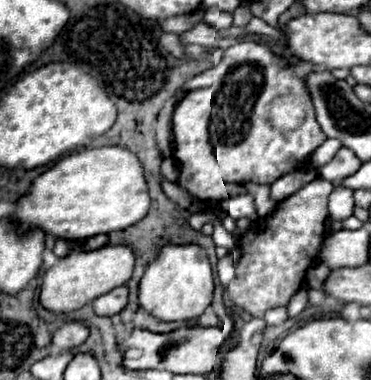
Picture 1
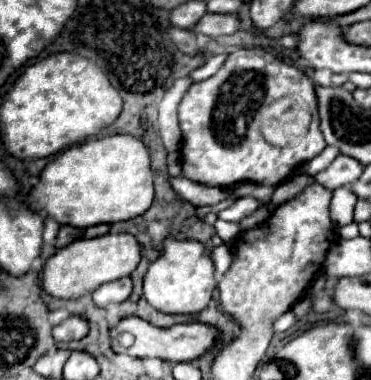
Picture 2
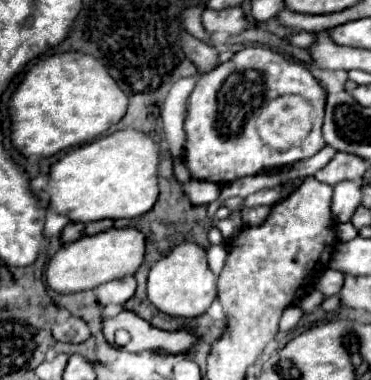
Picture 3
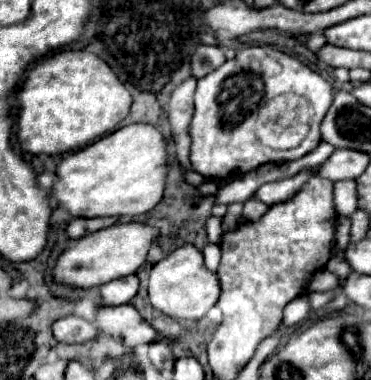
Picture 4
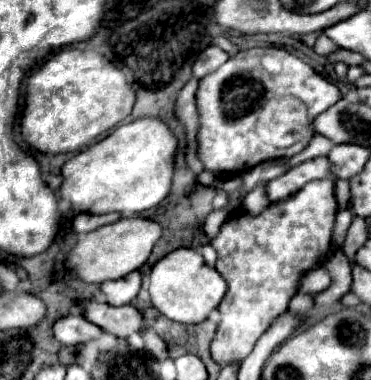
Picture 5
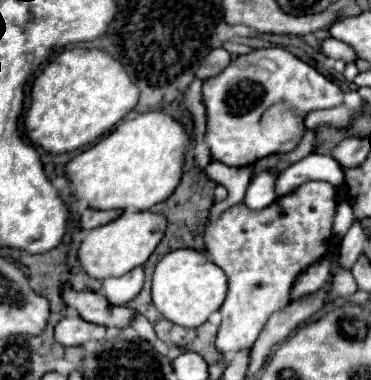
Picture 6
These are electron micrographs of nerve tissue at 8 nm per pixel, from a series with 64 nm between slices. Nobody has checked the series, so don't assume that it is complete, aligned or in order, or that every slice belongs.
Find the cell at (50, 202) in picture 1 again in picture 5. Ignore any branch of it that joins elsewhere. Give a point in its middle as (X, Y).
(132, 170)

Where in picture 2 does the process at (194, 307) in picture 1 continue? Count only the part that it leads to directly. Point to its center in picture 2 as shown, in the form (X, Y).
(181, 282)

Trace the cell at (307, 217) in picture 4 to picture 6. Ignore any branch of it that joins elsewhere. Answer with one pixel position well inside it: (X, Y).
(262, 253)

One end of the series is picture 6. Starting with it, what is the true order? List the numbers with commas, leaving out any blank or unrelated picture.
6, 5, 4, 3, 2, 1

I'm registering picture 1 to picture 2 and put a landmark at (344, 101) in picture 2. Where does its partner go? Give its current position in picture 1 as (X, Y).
(344, 93)

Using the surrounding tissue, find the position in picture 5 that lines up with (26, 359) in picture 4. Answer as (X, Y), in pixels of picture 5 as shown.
(26, 359)

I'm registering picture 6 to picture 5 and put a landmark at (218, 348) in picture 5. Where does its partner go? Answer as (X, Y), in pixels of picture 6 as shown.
(218, 348)

